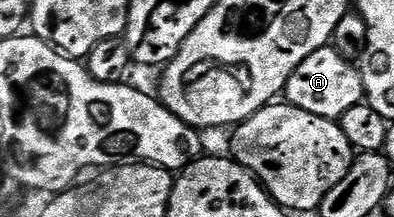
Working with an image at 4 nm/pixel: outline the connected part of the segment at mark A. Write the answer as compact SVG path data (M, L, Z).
M331 45L310 53L310 57L290 73L282 95L293 107L306 109L306 113L314 113L314 117L337 121L346 109L354 109L354 105L365 102L359 66L353 60L343 59Z

